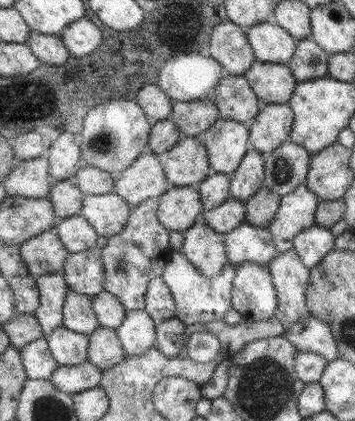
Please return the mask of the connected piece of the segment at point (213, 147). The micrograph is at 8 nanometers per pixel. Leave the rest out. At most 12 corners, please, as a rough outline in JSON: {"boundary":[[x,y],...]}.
{"boundary":[[220,118],[198,138],[213,171],[232,176],[251,145],[249,123]]}

